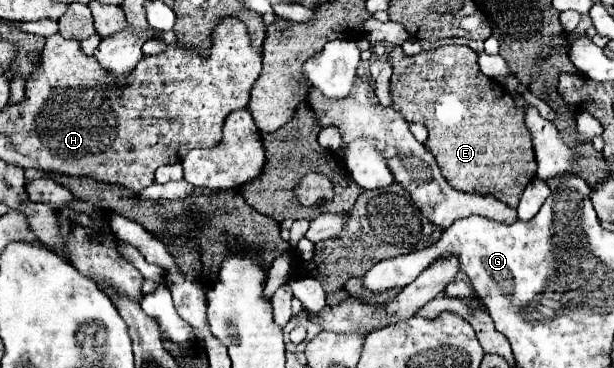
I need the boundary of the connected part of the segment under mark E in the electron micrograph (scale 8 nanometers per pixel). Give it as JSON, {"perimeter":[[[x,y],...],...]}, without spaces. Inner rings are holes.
{"perimeter":[[[445,45],[421,51],[413,57],[405,55],[401,47],[393,47],[387,55],[393,67],[391,99],[393,109],[403,113],[409,123],[421,123],[429,131],[425,147],[435,155],[443,177],[459,191],[489,193],[509,207],[517,207],[523,189],[533,181],[531,177],[531,133],[525,127],[523,111],[515,107],[513,97],[497,81],[485,77],[477,65],[477,53],[467,45]]]}

